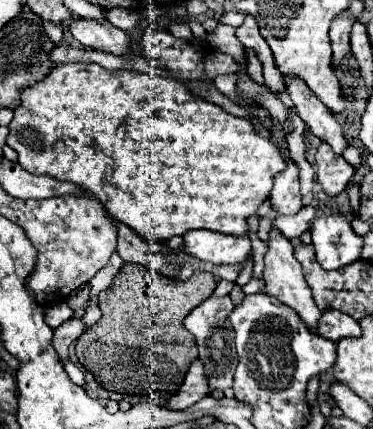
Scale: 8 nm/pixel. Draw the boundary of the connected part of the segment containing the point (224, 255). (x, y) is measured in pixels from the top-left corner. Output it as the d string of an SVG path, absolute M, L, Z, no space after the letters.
M192 230L184 234L184 248L188 254L212 264L242 264L250 256L250 238Z

